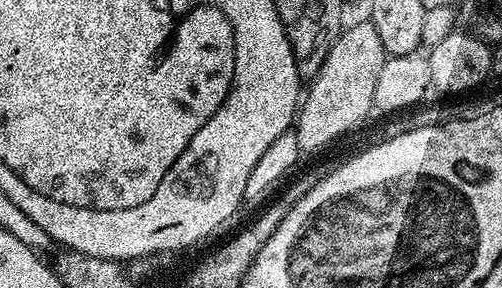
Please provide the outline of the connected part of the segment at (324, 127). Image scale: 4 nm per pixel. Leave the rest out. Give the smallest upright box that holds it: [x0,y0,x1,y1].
[294,20,385,155]

